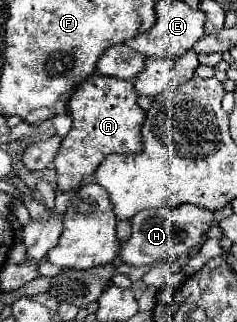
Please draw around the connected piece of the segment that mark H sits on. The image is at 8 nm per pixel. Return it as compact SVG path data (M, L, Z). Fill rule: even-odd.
M197 205L139 211L131 219L133 233L131 233L131 239L121 247L119 257L127 265L149 265L159 259L175 261L179 255L189 255L195 247L201 247L205 243L205 233L213 225L213 221L215 221L213 213Z

